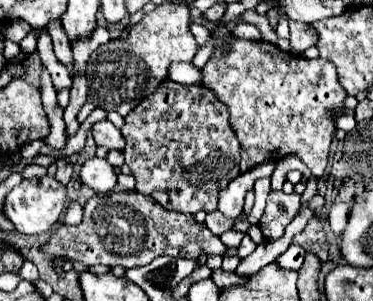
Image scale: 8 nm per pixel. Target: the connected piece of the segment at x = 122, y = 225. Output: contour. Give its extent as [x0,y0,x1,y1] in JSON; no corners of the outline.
[44,191,226,269]

